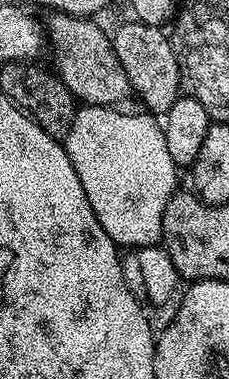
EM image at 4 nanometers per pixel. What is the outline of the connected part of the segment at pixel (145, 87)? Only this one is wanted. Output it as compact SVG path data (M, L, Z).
M140 21L123 23L113 31L117 61L125 69L131 82L132 92L144 103L146 110L156 117L166 116L169 109L181 98L179 66L171 48L168 32L162 26L154 27Z

